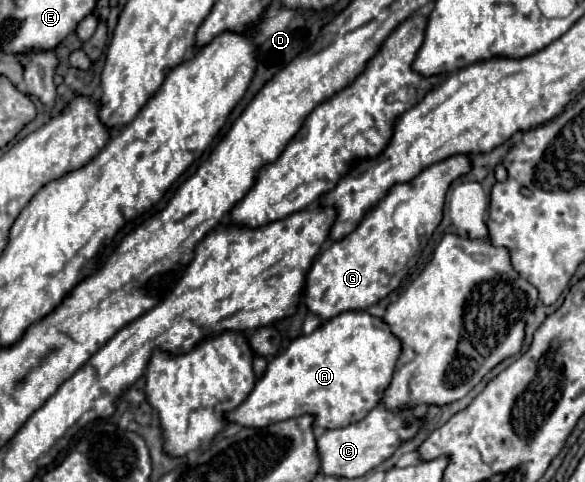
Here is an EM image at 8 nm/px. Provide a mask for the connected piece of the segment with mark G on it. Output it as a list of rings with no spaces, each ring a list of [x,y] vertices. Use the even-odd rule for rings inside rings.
[[[462,154],[432,164],[412,182],[396,184],[386,198],[362,218],[352,234],[328,244],[306,276],[304,304],[308,312],[326,322],[348,310],[366,310],[394,292],[438,228],[448,186],[468,170],[470,162]]]

